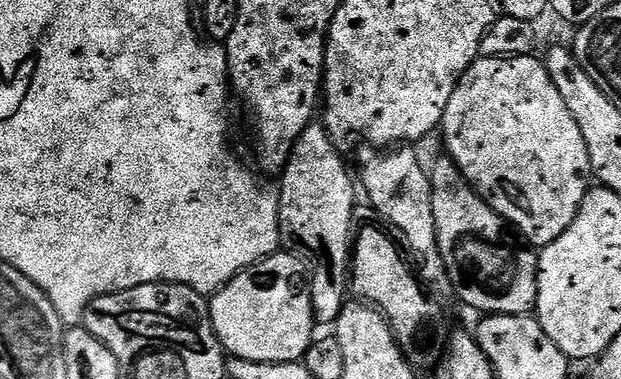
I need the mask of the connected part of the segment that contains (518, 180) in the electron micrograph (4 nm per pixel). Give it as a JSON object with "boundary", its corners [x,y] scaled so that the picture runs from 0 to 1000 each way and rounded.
{"boundary":[[[853,148],[850,153],[778,153],[770,150],[767,164],[760,164],[755,185],[736,214],[733,243],[713,296],[713,317],[707,335],[707,354],[717,361],[717,385],[721,414],[728,417],[731,433],[741,443],[746,467],[755,478],[763,501],[775,515],[776,528],[804,570],[810,570],[815,586],[860,654],[870,654],[900,633],[913,602],[926,580],[945,507],[952,499],[952,451],[948,446],[948,404],[945,380],[939,369],[939,348],[932,348],[932,327],[926,327],[926,306],[907,274],[907,253],[900,253],[900,232],[887,211],[881,190],[876,161],[870,150]]]}

